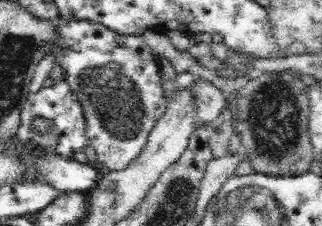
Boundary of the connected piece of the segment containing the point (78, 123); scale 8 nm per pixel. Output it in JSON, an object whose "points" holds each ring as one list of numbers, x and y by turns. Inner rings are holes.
{"points":[[64,77,52,86,43,87,38,93,30,93,27,103,24,105,24,110,21,112,21,125,17,137,18,142,22,142,22,146,37,146,39,149,49,149,49,151,56,151,56,154,69,159,73,157,75,151,82,151,84,147,91,146,86,127,83,109,77,96,73,95,68,80],[36,117,48,119,53,124,53,129,46,134,38,134,34,130,34,119]]}

